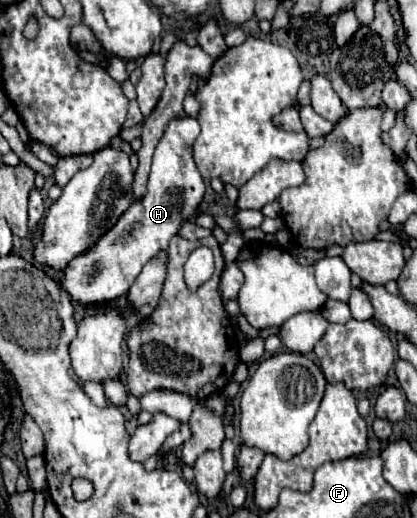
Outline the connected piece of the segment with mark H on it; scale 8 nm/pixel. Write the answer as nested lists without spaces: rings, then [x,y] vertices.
[[[193,117],[173,119],[165,131],[165,137],[155,149],[153,167],[149,175],[147,195],[135,201],[121,219],[89,249],[85,255],[75,257],[61,277],[61,285],[79,303],[105,303],[121,297],[129,291],[129,285],[141,273],[143,265],[157,255],[157,251],[167,249],[171,237],[177,235],[183,221],[195,217],[195,209],[203,199],[205,183],[199,175],[191,145],[199,135],[199,123]]]

